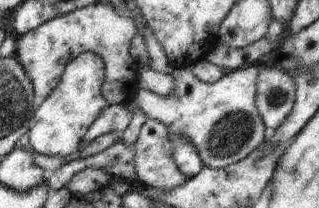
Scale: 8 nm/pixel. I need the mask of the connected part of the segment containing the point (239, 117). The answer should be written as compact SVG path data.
M260 64L224 72L214 83L203 82L188 67L174 68L174 87L161 96L139 90L134 101L149 119L162 122L171 135L180 135L199 153L205 167L222 169L247 158L268 135L258 113L255 97Z

